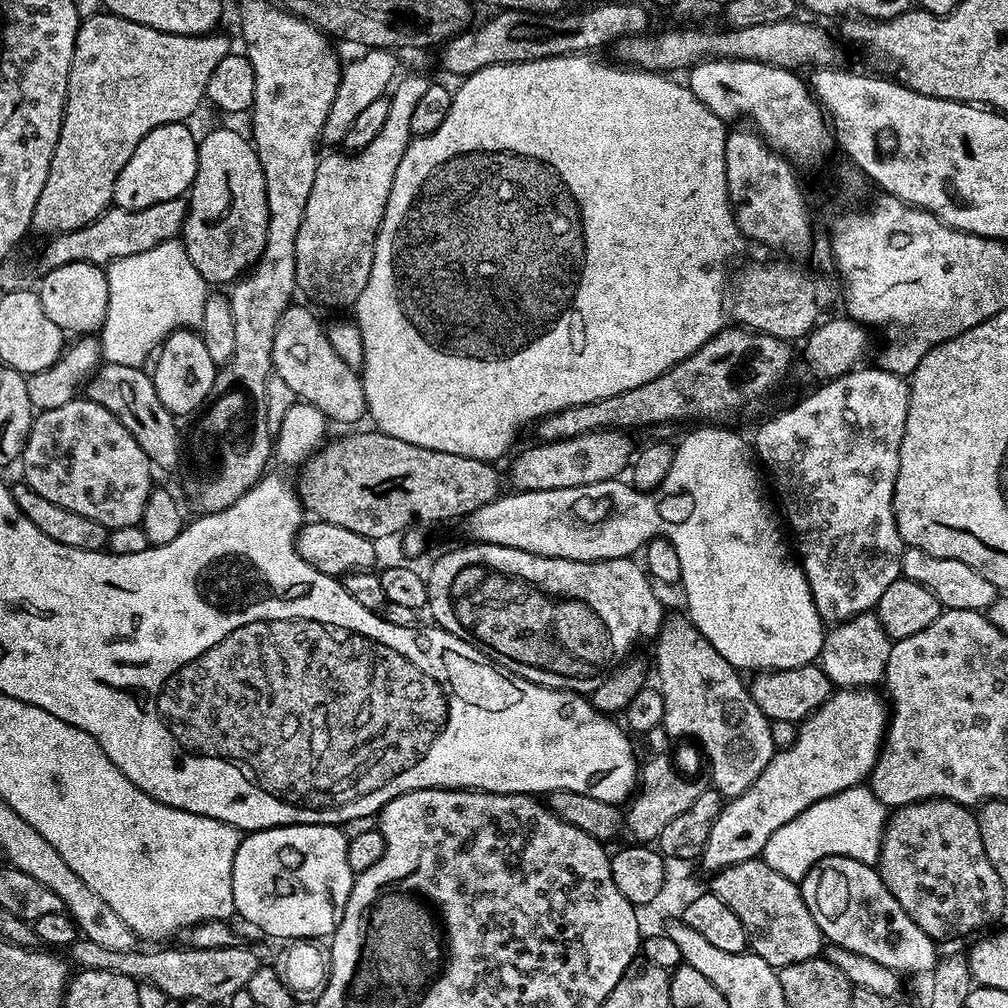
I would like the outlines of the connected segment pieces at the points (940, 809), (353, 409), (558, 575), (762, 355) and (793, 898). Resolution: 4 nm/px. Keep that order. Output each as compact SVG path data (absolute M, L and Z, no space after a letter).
M923 800L895 809L884 825L878 871L898 906L910 914L918 930L925 932L931 940L943 942L955 936L968 936L971 932L983 933L987 929L984 927L1000 916L1006 887L986 856L977 813L969 805L953 800Z
M296 302L280 316L278 330L274 330L272 371L294 390L297 398L305 404L313 404L333 425L359 425L356 423L365 419L368 410L361 373L338 356L330 344L325 325L320 325L311 312L313 309L308 308Z
M468 542L465 548L456 548L445 556L440 556L432 564L432 569L426 572L428 581L427 611L432 611L432 616L439 627L446 629L450 634L462 638L467 644L475 646L482 654L486 654L499 668L518 674L538 686L547 688L567 688L570 692L581 694L592 693L604 681L608 673L629 659L632 647L640 639L651 641L660 633L666 619L664 604L656 597L657 589L650 579L647 571L635 559L622 560L563 560L553 556L539 556L530 554L526 550L514 550L510 546L497 544L478 544Z
M725 326L720 329L720 333L714 338L710 338L710 342L706 342L694 354L690 354L690 358L686 358L682 362L678 362L670 370L666 370L662 374L658 374L658 378L650 378L650 382L642 382L642 386L634 386L634 390L622 390L622 394L614 394L614 398L602 398L598 402L586 402L582 406L574 406L573 408L564 408L561 412L555 412L549 416L543 416L542 419L535 421L536 428L535 439L540 442L554 442L555 440L565 440L566 438L574 438L578 434L590 434L591 432L602 432L605 428L615 428L617 430L633 430L632 428L648 428L651 424L664 424L667 420L696 420L701 416L701 421L716 422L719 416L732 416L735 412L740 412L743 408L748 408L751 404L756 404L771 388L776 388L780 384L780 379L788 372L788 367L792 364L792 348L793 345L787 340L779 340L773 336L765 336L759 332L745 330L740 326Z
M763 858L751 861L750 868L756 871L756 876L752 872L745 874L740 884L739 907L745 913L756 915L756 921L750 924L754 937L750 944L751 951L777 970L821 955L826 941L806 906L799 883L778 874L778 870L774 870Z

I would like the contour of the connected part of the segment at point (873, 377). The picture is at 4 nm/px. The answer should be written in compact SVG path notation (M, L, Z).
M875 366L864 367L857 367L855 370L846 373L845 376L838 376L834 380L821 383L819 385L821 388L817 392L810 393L805 400L798 401L793 408L788 408L785 412L770 417L757 430L756 444L754 440L755 455L758 457L770 484L770 479L772 479L772 484L776 487L777 497L775 496L775 499L778 501L779 511L782 513L786 524L786 519L788 519L789 525L787 524L787 527L790 532L790 527L792 527L792 532L796 535L797 545L795 544L795 547L798 549L798 563L806 574L806 582L812 591L814 606L818 610L821 620L825 622L843 622L852 616L873 611L878 598L882 598L883 592L886 591L886 586L890 586L890 582L901 579L900 555L904 553L906 547L904 539L898 534L898 526L894 522L894 482L898 478L898 458L906 430L908 380L903 376L895 376Z

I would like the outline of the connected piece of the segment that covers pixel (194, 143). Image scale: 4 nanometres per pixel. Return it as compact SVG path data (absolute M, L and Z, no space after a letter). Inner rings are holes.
M184 122L163 124L150 130L150 134L146 134L146 138L138 142L134 154L130 154L130 162L122 166L116 179L112 191L115 207L146 210L146 206L154 206L170 198L181 198L191 189L198 166L198 136L197 133L192 133L188 126Z

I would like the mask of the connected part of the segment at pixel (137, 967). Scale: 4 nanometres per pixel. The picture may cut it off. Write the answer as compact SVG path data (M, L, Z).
M77 938L77 940L70 945L69 948L66 950L66 956L69 961L73 965L79 966L81 969L89 968L90 970L110 970L110 974L122 974L126 978L130 978L131 980L137 981L140 984L153 984L155 988L158 990L162 990L162 994L168 997L169 1001L176 1002L185 1002L190 1000L197 1000L200 1003L206 1003L208 1005L212 1003L221 1003L221 1002L228 1002L231 1001L232 996L238 990L242 990L243 988L248 987L248 983L250 982L250 978L254 975L254 970L258 967L258 960L256 960L256 956L254 953L251 952L248 948L242 948L242 946L235 946L230 948L218 948L218 949L198 949L193 948L191 946L184 948L164 948L168 946L160 946L157 952L140 952L141 950L133 950L131 952L127 952L126 950L105 950L103 946L97 946L95 942L90 942L89 940L83 938Z

